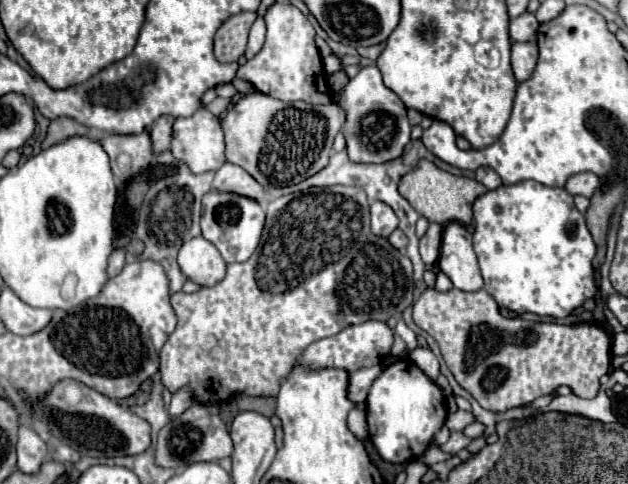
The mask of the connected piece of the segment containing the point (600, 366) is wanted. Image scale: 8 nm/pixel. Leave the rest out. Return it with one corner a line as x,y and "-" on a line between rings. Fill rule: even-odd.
427,288
413,304
413,320
435,338
459,386
493,412
529,404
561,384
569,386
581,398
595,398
599,378
611,366
611,334
605,328
593,322
563,326
505,318
485,290
463,292
451,288
439,292

